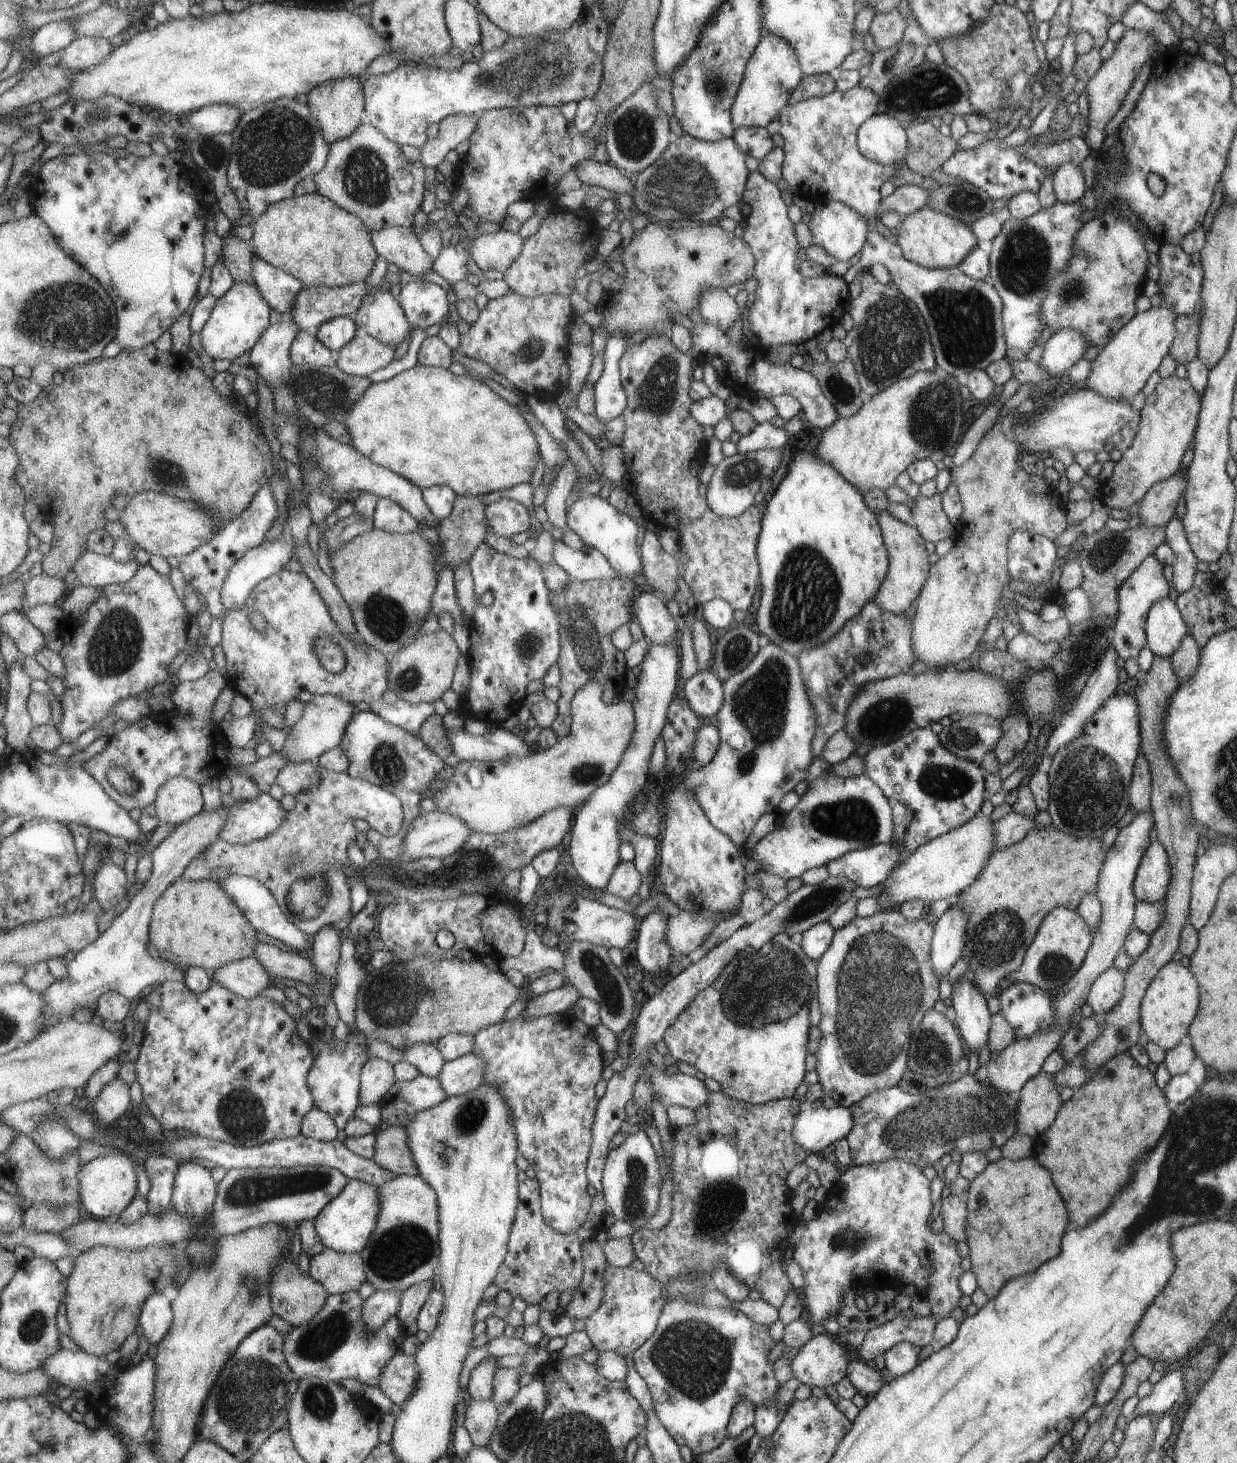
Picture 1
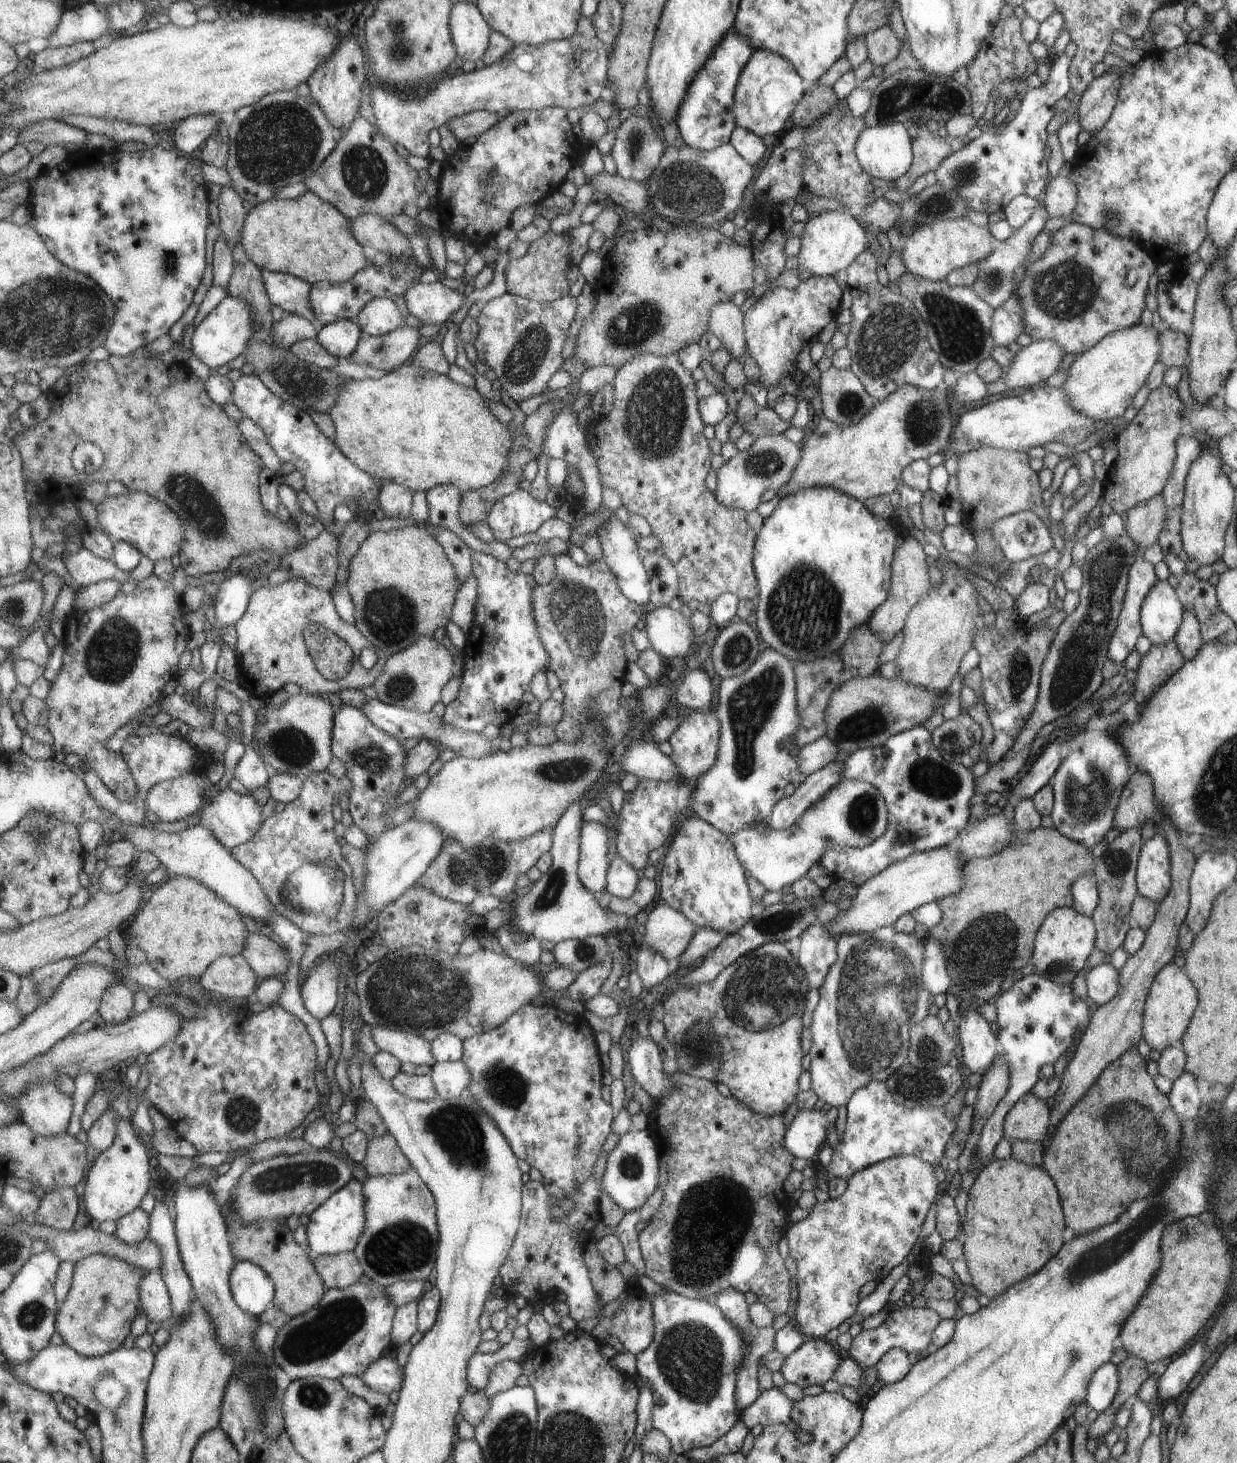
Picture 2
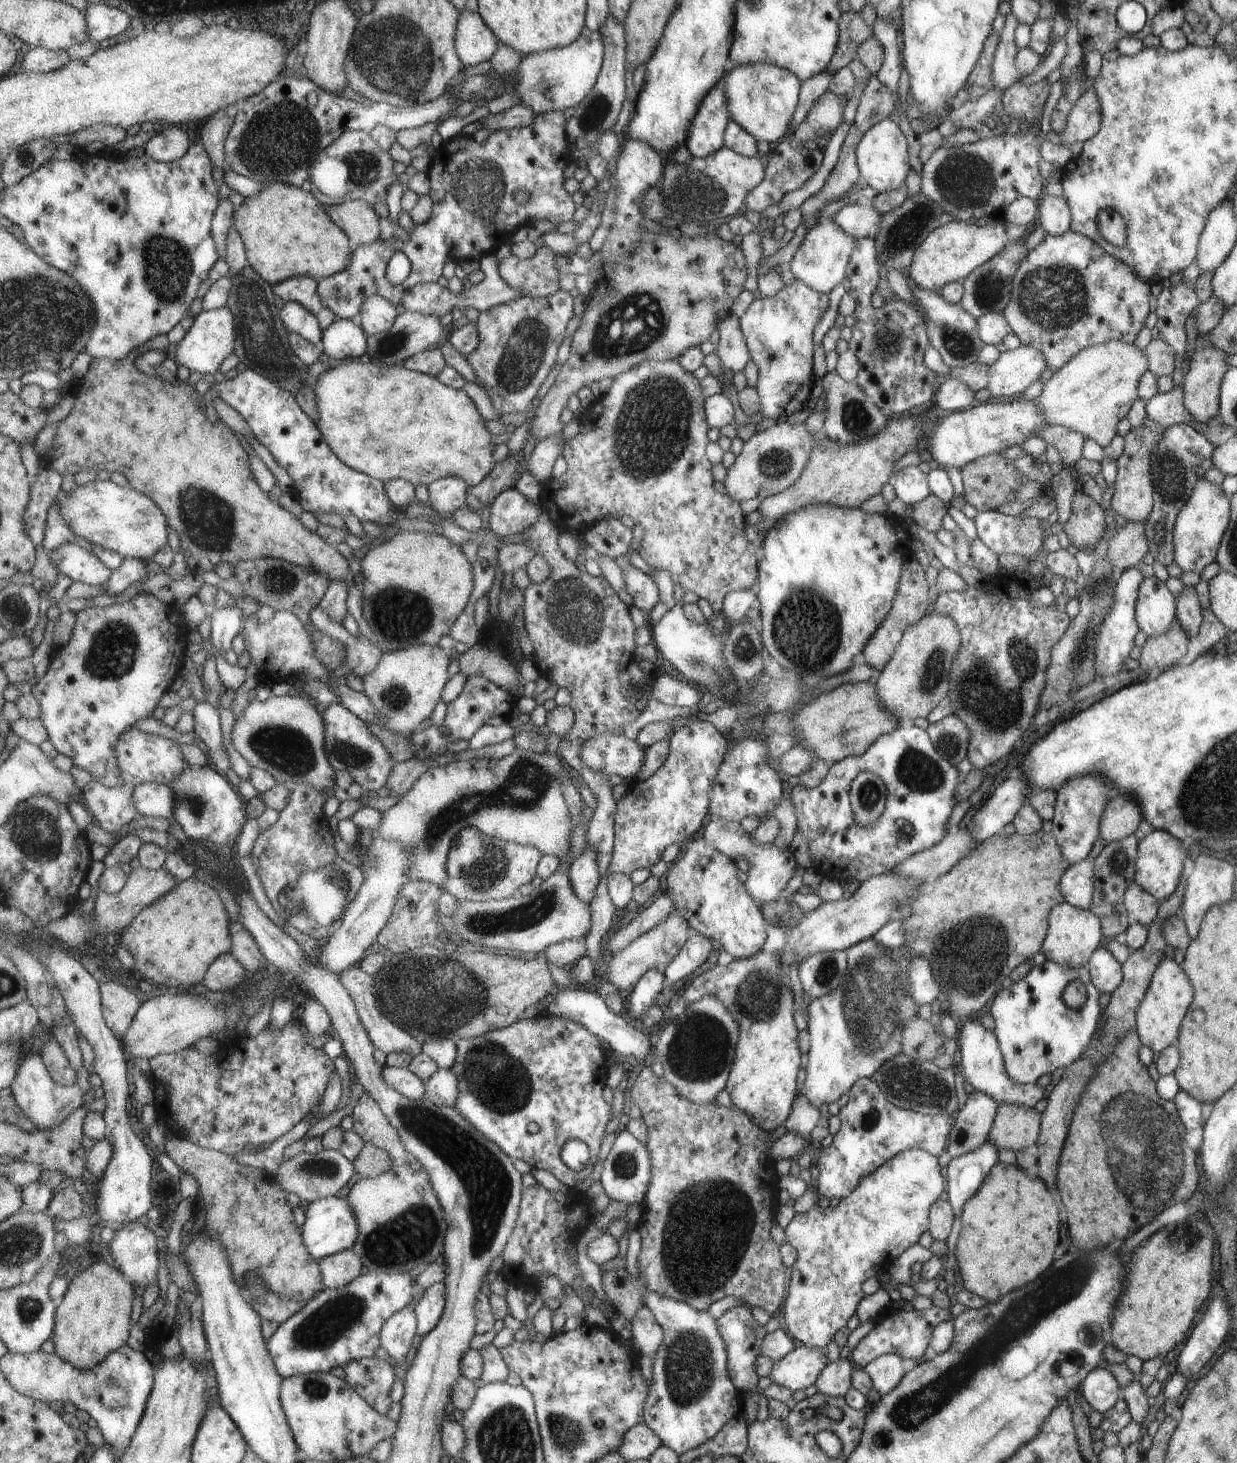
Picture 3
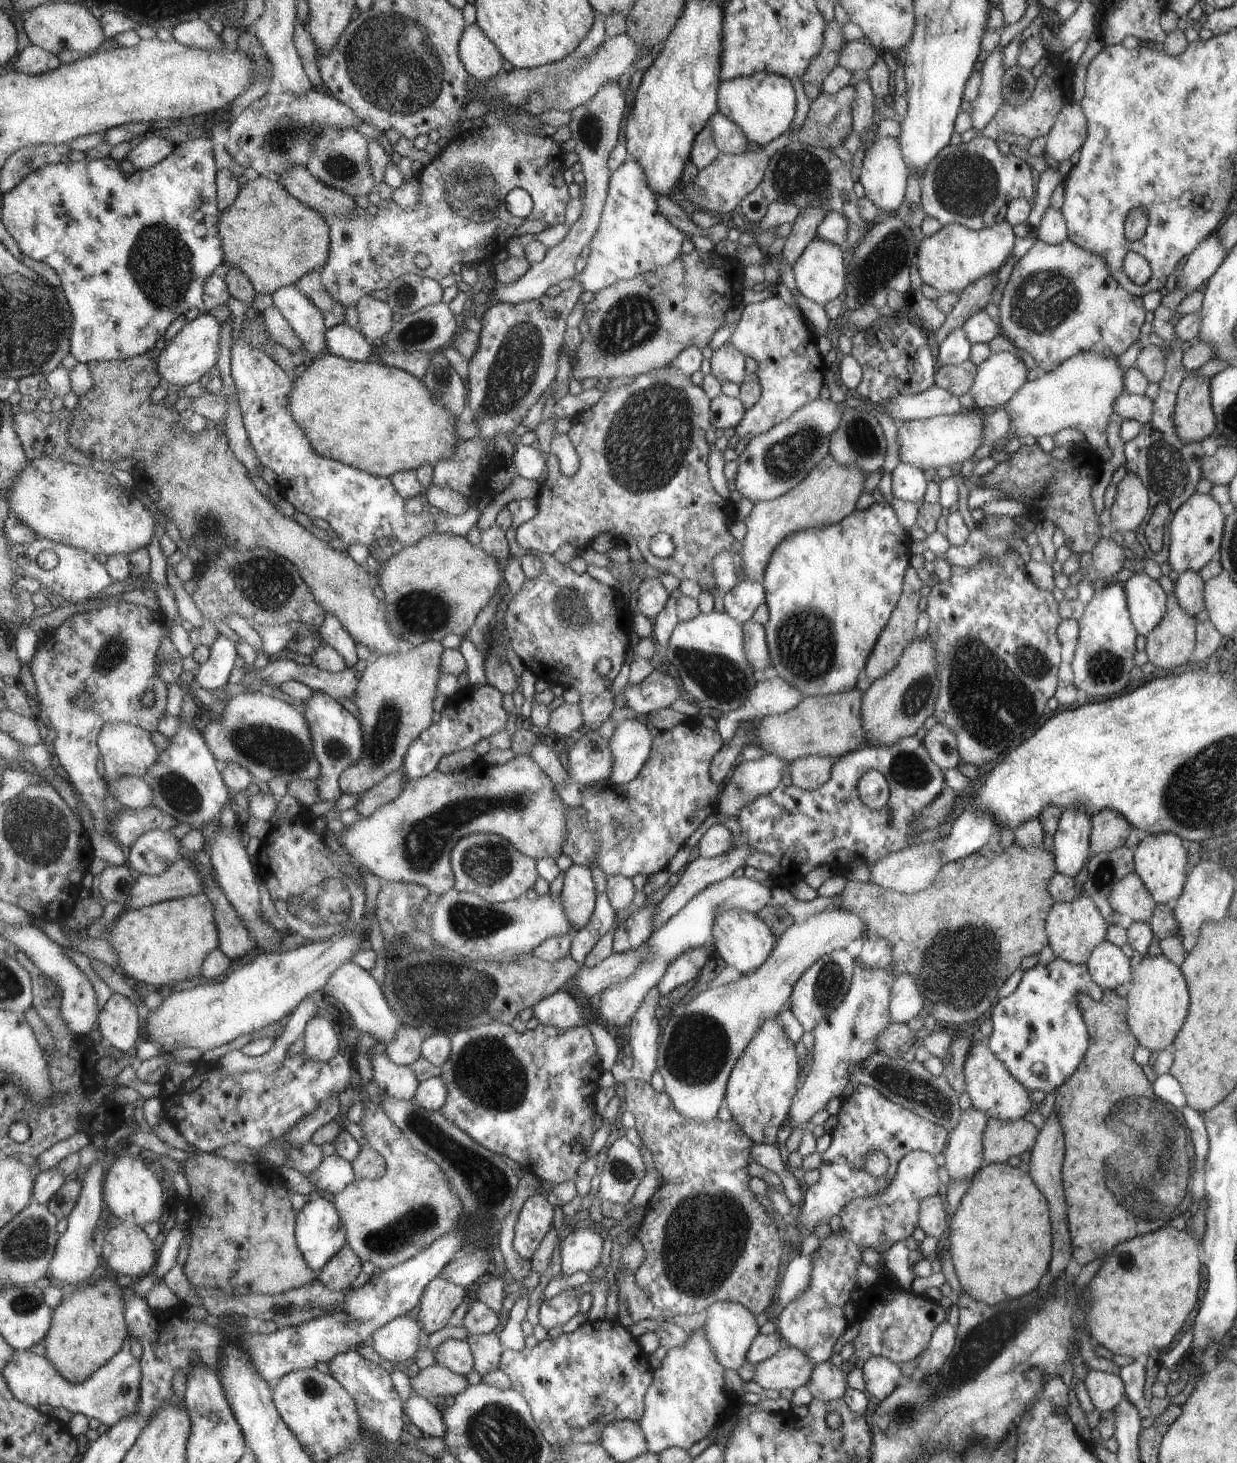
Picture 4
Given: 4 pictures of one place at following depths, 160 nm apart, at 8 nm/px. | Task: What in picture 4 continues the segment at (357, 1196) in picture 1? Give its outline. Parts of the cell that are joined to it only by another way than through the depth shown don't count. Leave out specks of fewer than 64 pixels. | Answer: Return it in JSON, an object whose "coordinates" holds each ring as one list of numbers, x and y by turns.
{"coordinates":[[312,1195,298,1212,296,1218,297,1242,305,1260,314,1271,321,1272,322,1268,348,1244,348,1228,336,1207,335,1202,327,1198]]}

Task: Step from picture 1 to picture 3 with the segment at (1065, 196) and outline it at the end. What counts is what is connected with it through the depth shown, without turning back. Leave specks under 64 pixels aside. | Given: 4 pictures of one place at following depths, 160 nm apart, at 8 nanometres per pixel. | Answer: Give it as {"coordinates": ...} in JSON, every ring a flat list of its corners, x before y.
{"coordinates":[[1043,194,1037,205,1035,223,1043,228,1047,235,1058,235,1069,229,1070,210,1062,195]]}

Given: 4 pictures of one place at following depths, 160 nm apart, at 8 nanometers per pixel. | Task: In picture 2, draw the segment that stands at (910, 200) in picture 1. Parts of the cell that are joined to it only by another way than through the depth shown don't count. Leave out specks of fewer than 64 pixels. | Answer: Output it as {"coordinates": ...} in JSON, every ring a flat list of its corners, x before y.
{"coordinates":[[884,197,876,198,866,210,857,217,857,222,865,231,879,236,892,226,900,214,901,203,894,203]]}

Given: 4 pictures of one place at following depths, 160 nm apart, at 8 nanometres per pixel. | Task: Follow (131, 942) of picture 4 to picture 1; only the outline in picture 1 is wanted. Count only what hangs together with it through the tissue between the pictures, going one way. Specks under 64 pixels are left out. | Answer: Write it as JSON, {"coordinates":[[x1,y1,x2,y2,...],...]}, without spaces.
{"coordinates":[[212,880,175,881,155,903,150,924,150,937,159,958,185,970,201,967,210,972,253,957,260,943,257,931,232,896]]}

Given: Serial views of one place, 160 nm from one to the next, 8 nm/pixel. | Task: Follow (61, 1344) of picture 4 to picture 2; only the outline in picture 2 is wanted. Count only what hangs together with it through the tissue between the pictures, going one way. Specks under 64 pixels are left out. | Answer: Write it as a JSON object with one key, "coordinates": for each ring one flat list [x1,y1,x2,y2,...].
{"coordinates":[[101,1253,76,1263,71,1290,58,1311,56,1326,63,1342,86,1357,107,1355,123,1347,142,1308,140,1286,144,1274,142,1267]]}

